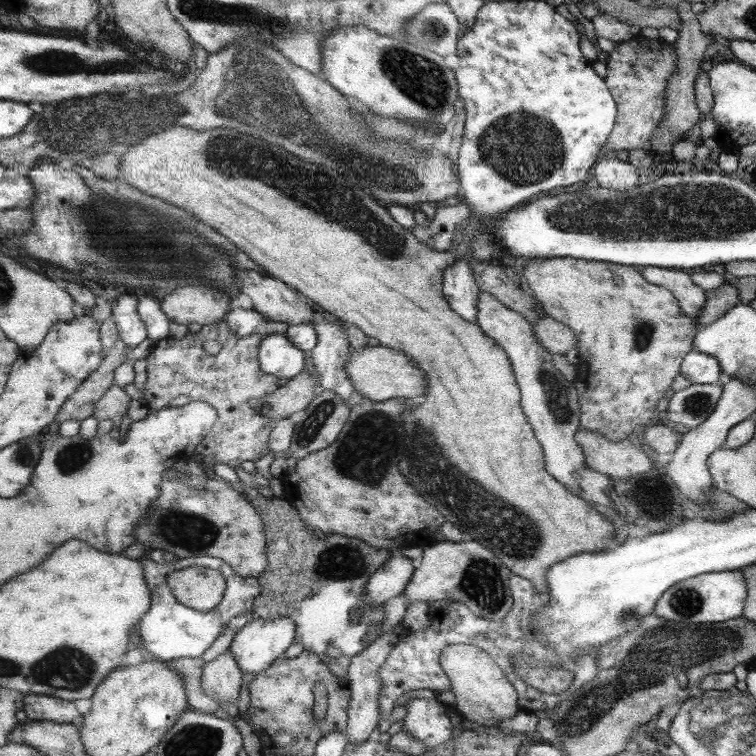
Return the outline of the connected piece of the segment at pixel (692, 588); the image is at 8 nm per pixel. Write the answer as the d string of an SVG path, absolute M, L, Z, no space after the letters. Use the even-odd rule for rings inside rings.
M742 571L710 572L674 584L662 594L654 606L653 614L666 620L680 620L682 623L715 624L744 616L747 598L748 588Z

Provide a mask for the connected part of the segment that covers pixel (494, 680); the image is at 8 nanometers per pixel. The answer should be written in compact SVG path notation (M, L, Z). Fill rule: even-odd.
M452 643L441 654L441 667L452 684L456 707L463 718L484 727L495 727L500 720L516 716L519 708L517 690L502 669L488 655L486 648L464 643Z

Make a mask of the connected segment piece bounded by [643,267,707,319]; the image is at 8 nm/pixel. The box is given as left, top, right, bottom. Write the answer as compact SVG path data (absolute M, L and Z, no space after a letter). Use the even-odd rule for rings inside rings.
M646 267L643 275L654 285L661 285L677 297L678 304L686 316L698 319L706 304L707 292L692 280L689 271L678 271L657 267Z

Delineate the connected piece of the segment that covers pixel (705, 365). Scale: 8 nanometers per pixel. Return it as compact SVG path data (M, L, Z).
M696 350L690 351L682 363L682 376L693 384L719 384L720 374L722 368L717 357Z

